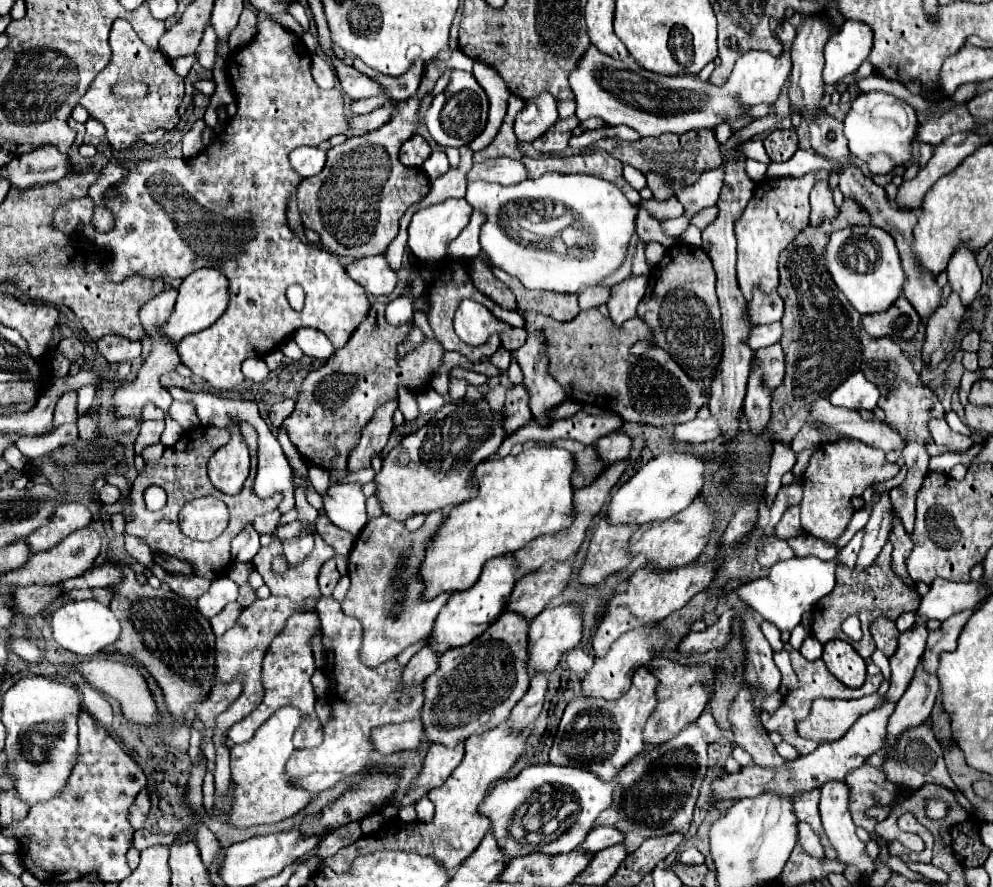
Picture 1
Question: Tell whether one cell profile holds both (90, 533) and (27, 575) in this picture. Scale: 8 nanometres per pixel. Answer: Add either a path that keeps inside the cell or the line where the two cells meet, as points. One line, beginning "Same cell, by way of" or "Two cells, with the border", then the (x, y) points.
Same cell, by way of (61, 557)

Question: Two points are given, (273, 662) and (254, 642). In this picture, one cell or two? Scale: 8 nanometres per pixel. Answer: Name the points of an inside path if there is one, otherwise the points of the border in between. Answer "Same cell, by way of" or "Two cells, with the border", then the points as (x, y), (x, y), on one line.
Two cells, with the border (261, 700), (263, 699), (264, 690), (261, 680), (261, 668), (266, 651), (269, 644), (272, 644), (273, 638), (276, 638), (284, 630), (288, 620)

